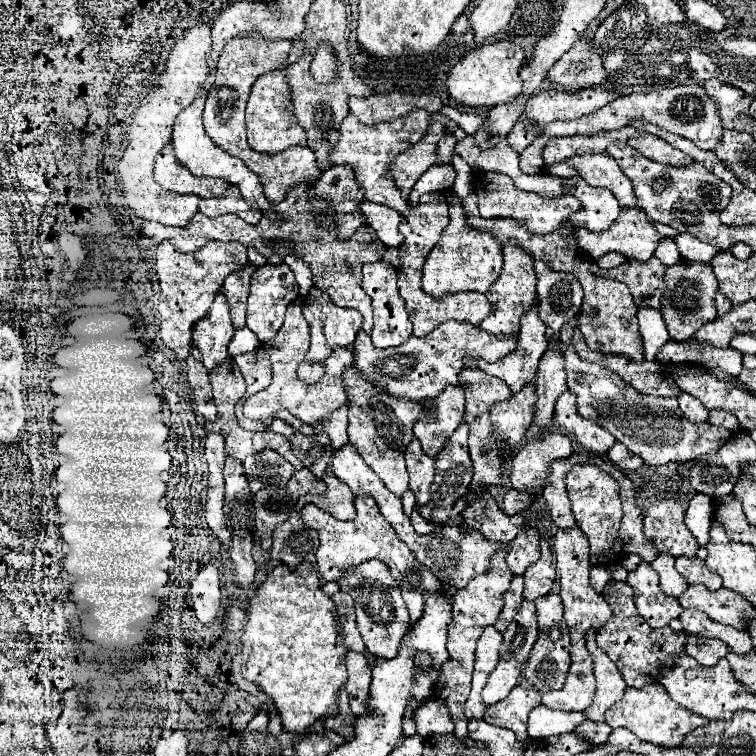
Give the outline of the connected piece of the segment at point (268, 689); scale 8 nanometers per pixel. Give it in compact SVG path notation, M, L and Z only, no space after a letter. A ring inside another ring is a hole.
M300 563L294 571L286 569L286 565L278 565L250 597L250 605L246 609L248 621L242 635L242 675L260 685L260 689L272 697L278 707L282 727L296 735L306 735L316 721L338 715L336 693L346 683L344 655L348 649L344 647L334 611L336 605L320 589L320 577L310 563Z

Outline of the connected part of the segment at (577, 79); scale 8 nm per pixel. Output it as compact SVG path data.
M582 35L570 51L566 51L548 71L548 81L556 89L578 91L590 85L604 83L608 73L602 67L602 57L592 41Z

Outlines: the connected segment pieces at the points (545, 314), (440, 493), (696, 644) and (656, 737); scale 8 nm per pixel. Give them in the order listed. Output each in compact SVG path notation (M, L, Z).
M534 263L538 277L538 315L554 333L574 319L582 305L582 287L570 273L552 271L544 263Z
M460 423L450 443L436 455L436 477L432 483L432 503L436 503L432 523L446 523L452 513L454 501L458 501L474 475L470 453L468 453L468 423Z
M690 635L686 643L686 653L694 657L700 665L712 667L716 665L718 659L728 655L728 645L724 645L720 639L704 639L704 637Z
M654 683L654 685L648 685L648 687L642 687L642 689L632 689L632 687L626 687L626 693L620 701L616 701L608 711L606 711L606 723L612 727L612 729L618 729L618 727L626 727L630 729L638 739L642 741L660 745L664 747L677 747L681 746L682 739L686 733L690 733L692 729L700 727L700 725L706 725L708 721L702 719L700 715L692 713L692 711L686 711L682 709L678 703L674 703L668 693L664 691L662 685Z

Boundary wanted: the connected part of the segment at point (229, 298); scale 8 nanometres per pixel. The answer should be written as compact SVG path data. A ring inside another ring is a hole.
M246 265L244 271L230 275L222 285L222 295L232 311L232 325L234 329L246 327L246 297L250 287L250 275L254 271L254 265Z

